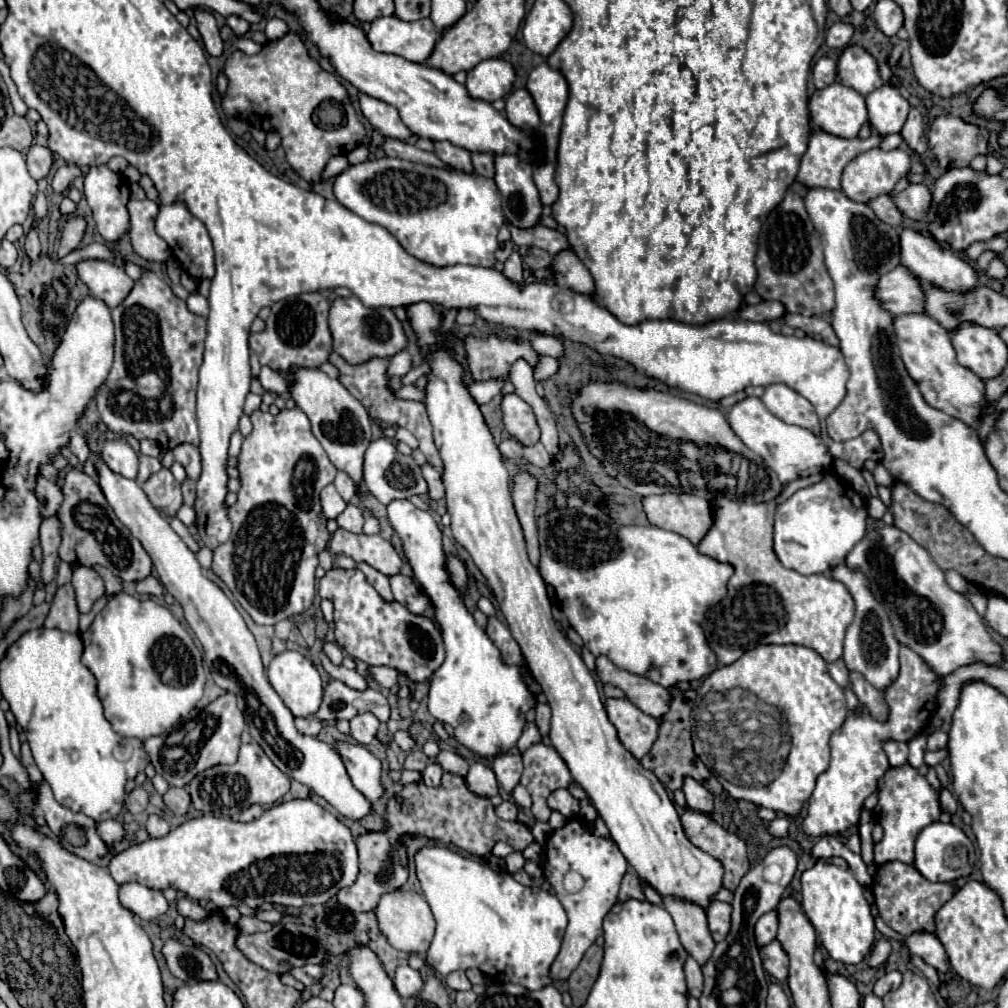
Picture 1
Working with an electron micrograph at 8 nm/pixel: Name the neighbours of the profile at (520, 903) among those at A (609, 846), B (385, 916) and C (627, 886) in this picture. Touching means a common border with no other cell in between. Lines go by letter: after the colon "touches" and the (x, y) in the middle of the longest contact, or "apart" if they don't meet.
A: touches (563, 935)
B: touches (434, 921)
C: apart

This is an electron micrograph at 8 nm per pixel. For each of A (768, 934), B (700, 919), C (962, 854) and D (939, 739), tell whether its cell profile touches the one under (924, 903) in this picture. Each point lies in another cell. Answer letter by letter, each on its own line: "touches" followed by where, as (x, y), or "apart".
A: apart
B: apart
C: touches (929, 879)
D: apart

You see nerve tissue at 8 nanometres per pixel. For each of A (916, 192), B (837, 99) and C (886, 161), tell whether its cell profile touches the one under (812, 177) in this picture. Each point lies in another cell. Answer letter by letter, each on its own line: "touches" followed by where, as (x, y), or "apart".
A: apart
B: touches (835, 135)
C: touches (852, 159)

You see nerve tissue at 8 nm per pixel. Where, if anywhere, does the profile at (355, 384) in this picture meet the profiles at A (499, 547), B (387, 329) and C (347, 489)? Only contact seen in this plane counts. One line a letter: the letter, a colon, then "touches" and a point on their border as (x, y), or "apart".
A: touches (433, 435)
B: touches (359, 363)
C: apart

